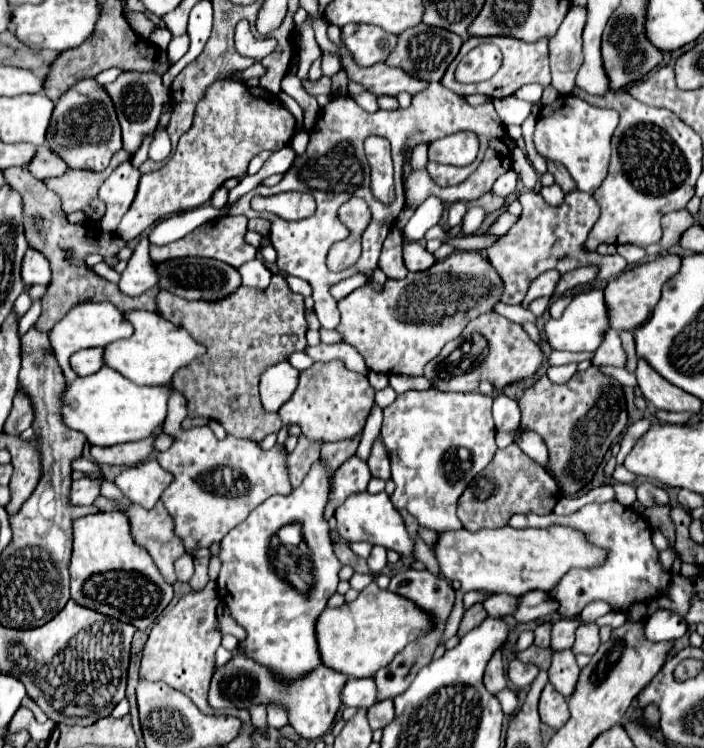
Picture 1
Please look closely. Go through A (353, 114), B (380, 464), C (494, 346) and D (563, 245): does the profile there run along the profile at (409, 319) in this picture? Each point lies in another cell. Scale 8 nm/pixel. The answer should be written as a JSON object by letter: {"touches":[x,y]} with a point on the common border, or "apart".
{"A":{"touches":[339,314]},"B":"apart","C":{"touches":[454,338]},"D":{"touches":[498,273]}}

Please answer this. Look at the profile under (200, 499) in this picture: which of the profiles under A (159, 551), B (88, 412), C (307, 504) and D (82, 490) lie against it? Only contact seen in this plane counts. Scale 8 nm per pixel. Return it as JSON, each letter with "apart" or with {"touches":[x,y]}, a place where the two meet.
{"A":{"touches":[173,525]},"B":{"touches":[167,405]},"C":{"touches":[253,509]},"D":"apart"}

